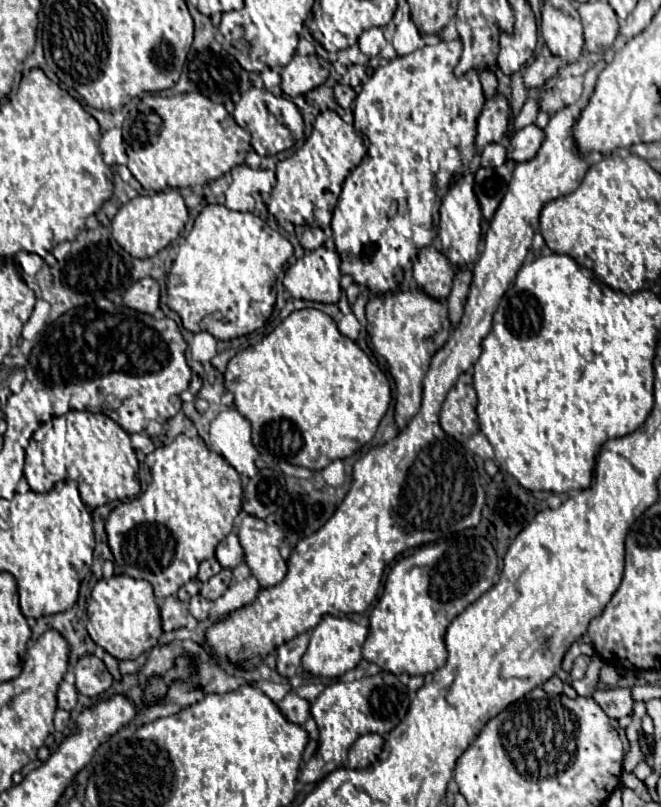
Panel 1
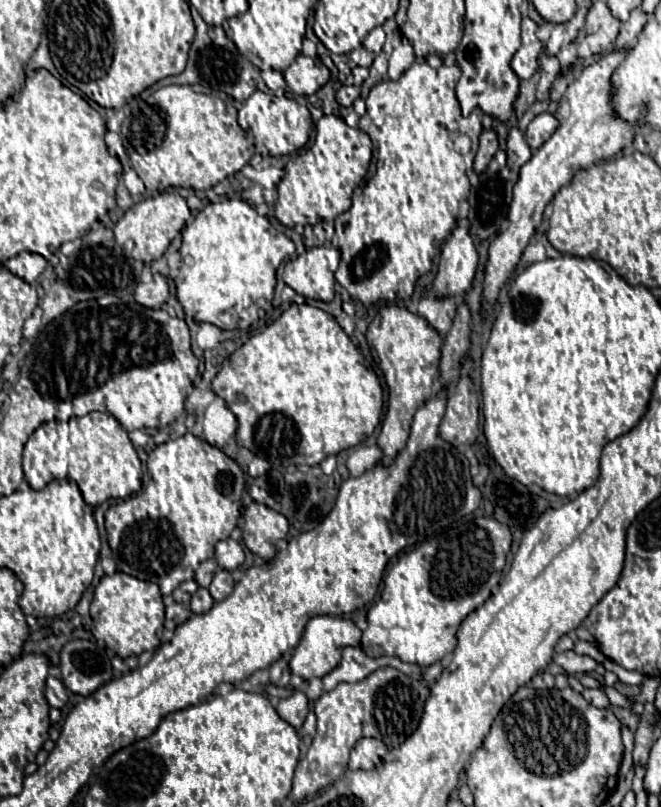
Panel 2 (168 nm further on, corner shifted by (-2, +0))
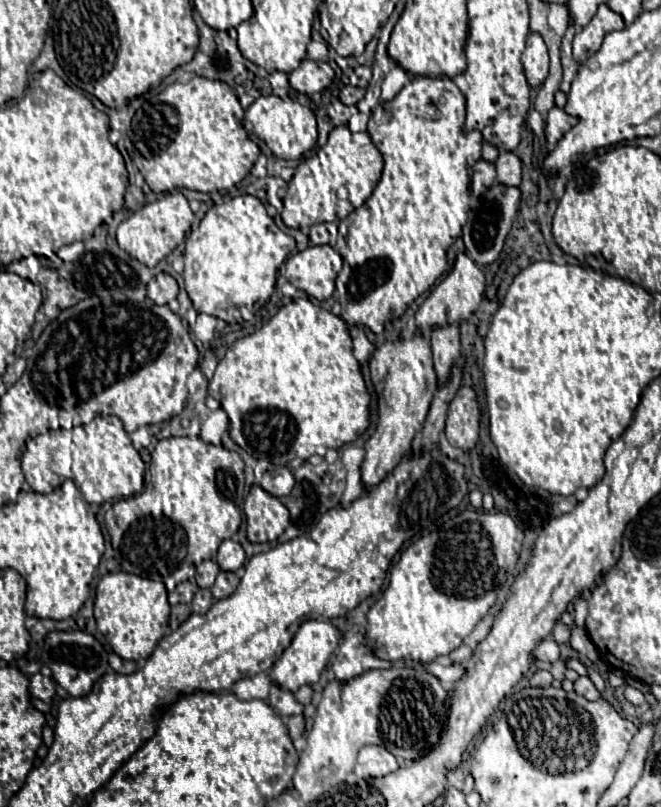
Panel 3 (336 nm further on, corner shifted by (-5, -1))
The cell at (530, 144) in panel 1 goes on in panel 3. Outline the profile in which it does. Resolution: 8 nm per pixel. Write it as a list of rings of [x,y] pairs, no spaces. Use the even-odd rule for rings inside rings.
[[[553,106],[553,108],[549,110],[547,130],[545,130],[547,142],[549,142],[551,146],[555,146],[555,144],[561,140],[561,136],[563,136],[567,130],[571,130],[575,124],[577,124],[577,118],[575,118],[575,116],[567,114],[567,112],[565,112],[563,108],[559,108],[559,106]]]

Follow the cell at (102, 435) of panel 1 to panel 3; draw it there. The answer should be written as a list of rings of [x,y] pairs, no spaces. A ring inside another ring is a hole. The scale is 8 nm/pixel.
[[[97,416],[93,422],[76,426],[73,429],[66,430],[59,428],[49,430],[47,434],[35,436],[23,454],[21,460],[25,480],[35,492],[49,494],[53,488],[61,486],[63,480],[75,480],[79,490],[83,492],[85,500],[91,504],[103,504],[113,498],[127,498],[144,489],[145,463],[141,460],[139,452],[133,448],[129,434],[123,430],[123,424],[117,416]]]

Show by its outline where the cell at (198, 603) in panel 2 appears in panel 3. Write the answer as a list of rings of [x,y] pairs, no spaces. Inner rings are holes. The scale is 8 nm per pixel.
[[[197,590],[195,592],[195,598],[191,602],[191,608],[195,614],[205,614],[213,604],[213,596],[211,596],[211,590]]]

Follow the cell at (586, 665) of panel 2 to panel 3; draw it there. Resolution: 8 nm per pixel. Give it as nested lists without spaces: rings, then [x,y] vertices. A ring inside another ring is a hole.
[[[549,636],[549,638],[543,638],[543,640],[535,646],[535,650],[533,650],[533,658],[535,658],[535,660],[543,660],[543,662],[555,662],[555,660],[559,660],[561,654],[559,654],[557,642],[555,642],[551,636]]]

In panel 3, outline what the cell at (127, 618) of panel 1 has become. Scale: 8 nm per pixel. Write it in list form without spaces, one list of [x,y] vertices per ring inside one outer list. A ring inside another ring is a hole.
[[[109,572],[101,578],[94,600],[97,629],[123,660],[149,658],[169,626],[169,602],[163,582],[153,582],[129,572]]]

